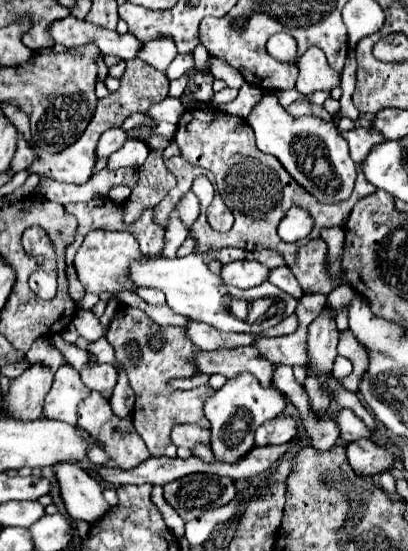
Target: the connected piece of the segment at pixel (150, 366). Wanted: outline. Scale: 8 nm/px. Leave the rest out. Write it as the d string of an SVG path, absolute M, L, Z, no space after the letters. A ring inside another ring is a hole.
M118 309L116 319L118 319L116 321L118 335L122 337L112 337L112 325L110 325L106 339L114 347L116 359L126 367L130 387L136 393L134 425L138 427L138 433L142 435L146 447L150 449L154 457L176 457L176 445L170 439L170 431L174 425L194 423L204 429L210 429L210 423L202 411L204 401L214 393L210 385L202 385L198 387L198 391L180 391L168 385L170 379L194 375L196 365L192 363L192 359L196 359L198 347L192 345L188 335L184 335L184 327L160 327L140 311L136 311L136 317L134 317L136 321L128 321L128 309ZM128 343L138 343L140 351L136 361L126 359L124 347Z

